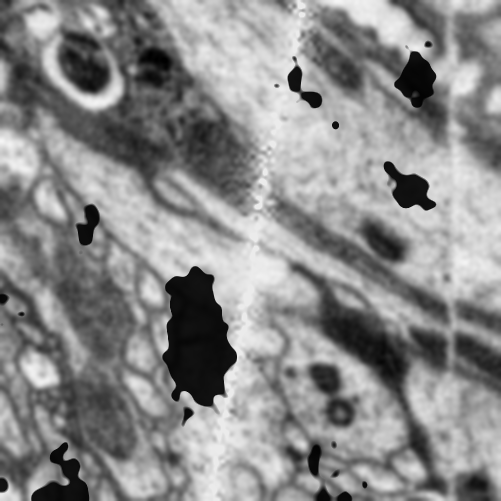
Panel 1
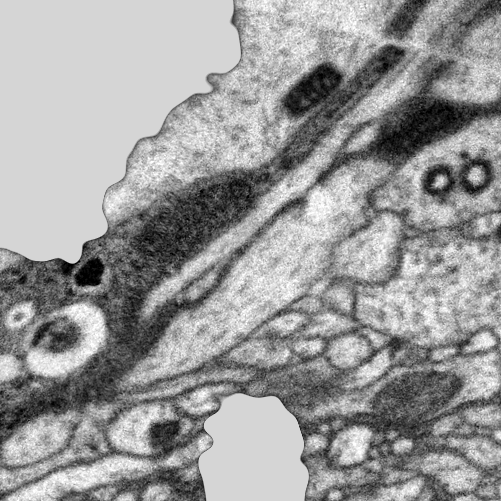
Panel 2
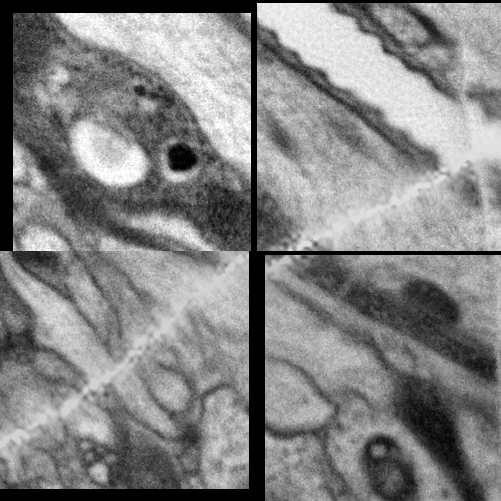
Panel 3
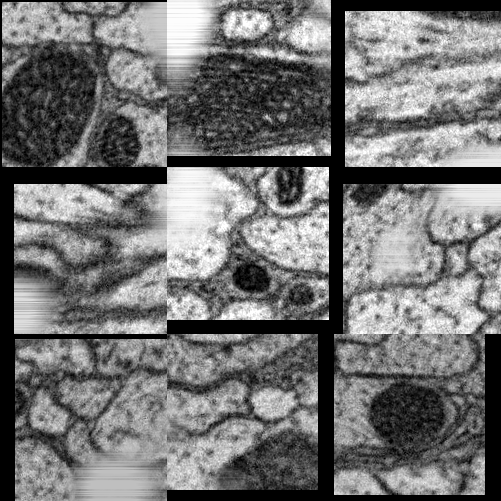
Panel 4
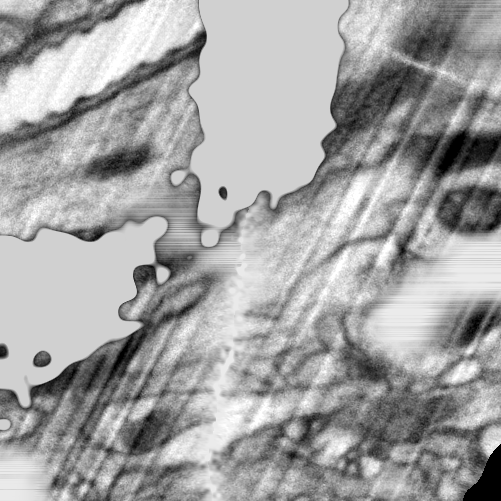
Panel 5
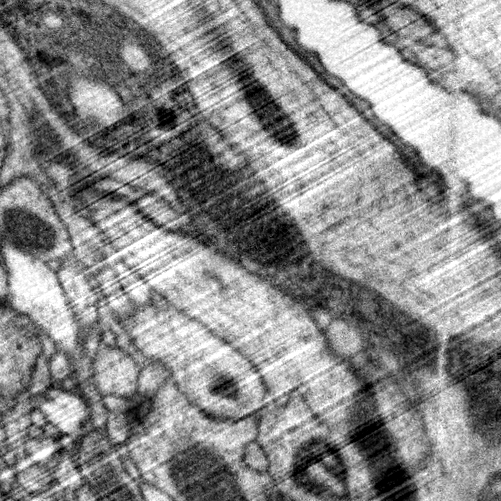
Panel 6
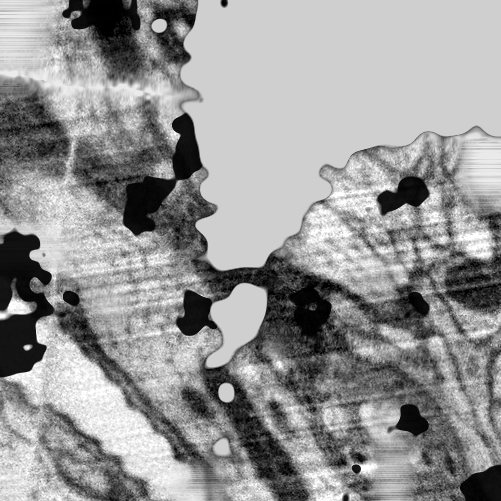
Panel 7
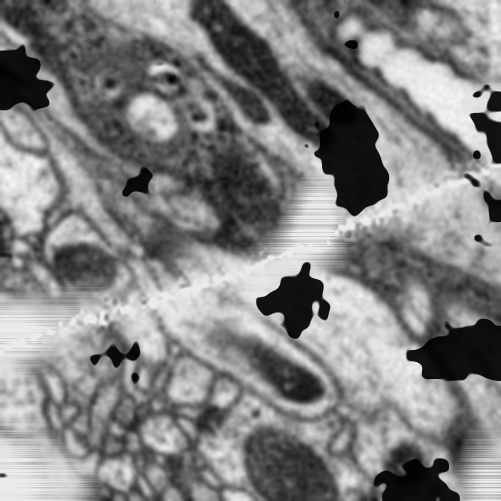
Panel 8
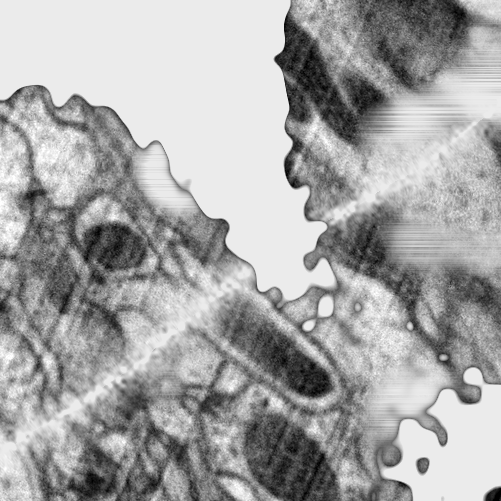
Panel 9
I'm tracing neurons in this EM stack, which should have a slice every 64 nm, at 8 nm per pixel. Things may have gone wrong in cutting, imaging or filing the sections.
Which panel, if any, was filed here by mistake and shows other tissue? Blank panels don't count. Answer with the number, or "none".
4

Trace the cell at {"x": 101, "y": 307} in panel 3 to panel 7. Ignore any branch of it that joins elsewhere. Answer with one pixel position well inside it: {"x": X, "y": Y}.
{"x": 432, "y": 218}

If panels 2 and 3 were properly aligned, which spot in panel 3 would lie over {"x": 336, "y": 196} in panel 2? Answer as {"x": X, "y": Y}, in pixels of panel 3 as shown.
{"x": 335, "y": 355}

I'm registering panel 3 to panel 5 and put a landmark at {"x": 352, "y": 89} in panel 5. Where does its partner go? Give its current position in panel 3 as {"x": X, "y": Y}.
{"x": 448, "y": 313}

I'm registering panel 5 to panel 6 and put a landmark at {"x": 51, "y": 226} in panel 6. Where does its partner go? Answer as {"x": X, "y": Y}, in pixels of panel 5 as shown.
{"x": 158, "y": 405}

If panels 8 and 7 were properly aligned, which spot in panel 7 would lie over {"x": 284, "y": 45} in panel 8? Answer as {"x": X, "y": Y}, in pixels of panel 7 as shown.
{"x": 239, "y": 472}

